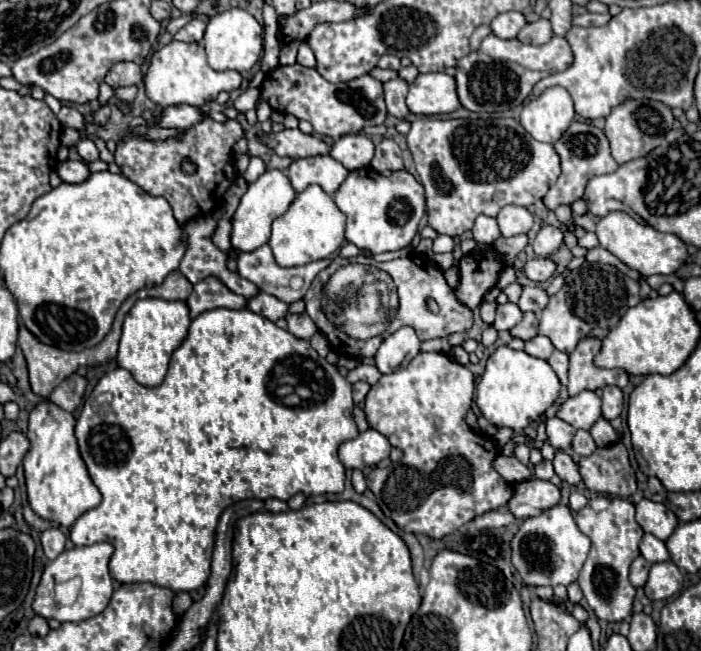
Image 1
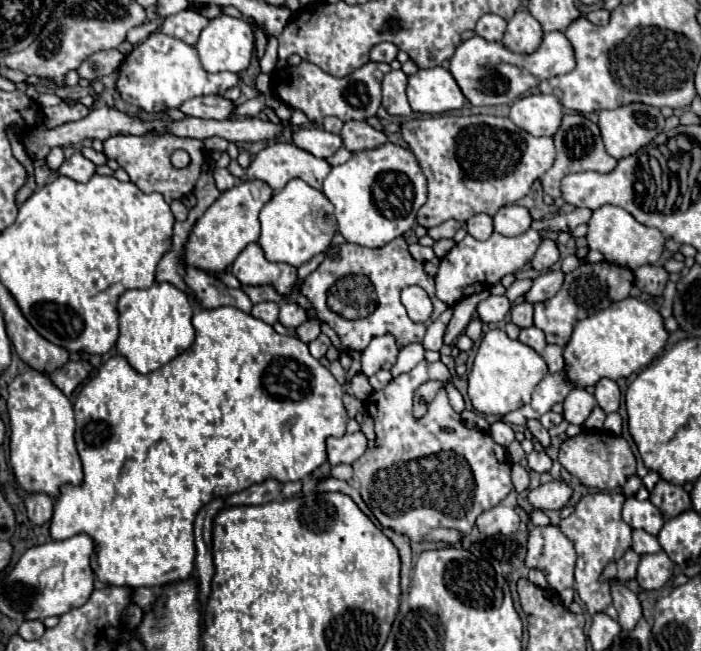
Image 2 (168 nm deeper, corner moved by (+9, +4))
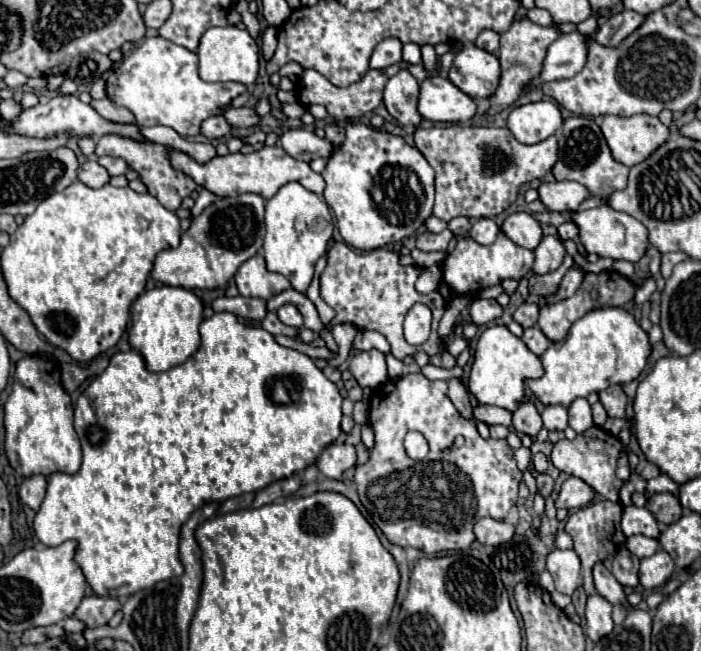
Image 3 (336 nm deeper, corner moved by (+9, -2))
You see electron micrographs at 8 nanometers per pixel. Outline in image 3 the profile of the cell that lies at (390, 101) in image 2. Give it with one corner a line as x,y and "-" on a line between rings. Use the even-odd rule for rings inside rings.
399,71
393,75
383,93
383,101
387,111
401,123
401,125
419,125
421,115
417,111
417,101
419,101
419,83
417,79
407,71

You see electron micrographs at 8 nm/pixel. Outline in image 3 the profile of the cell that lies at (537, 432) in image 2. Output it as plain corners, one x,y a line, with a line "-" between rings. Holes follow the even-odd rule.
533,401
521,403
511,415
513,415
513,427
521,433
527,433
529,437
535,437
539,433
539,429
543,427
541,415

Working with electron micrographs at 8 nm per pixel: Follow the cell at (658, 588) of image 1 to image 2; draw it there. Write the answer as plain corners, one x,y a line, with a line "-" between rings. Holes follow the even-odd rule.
665,551
645,555
645,557
641,557
639,569
637,569
637,583
645,591
661,589
671,579
673,567
675,567
675,563
665,555

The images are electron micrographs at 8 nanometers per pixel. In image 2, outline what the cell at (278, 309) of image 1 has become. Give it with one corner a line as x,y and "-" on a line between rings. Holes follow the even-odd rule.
273,301
257,303
257,305
253,305
251,315
261,319
261,321
265,321
265,323
269,323
269,325
273,325
277,321
277,315
279,315
279,305
273,303

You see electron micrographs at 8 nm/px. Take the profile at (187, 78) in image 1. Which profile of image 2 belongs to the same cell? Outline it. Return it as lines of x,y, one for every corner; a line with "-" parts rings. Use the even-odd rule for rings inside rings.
151,33
143,43
139,43
123,61
119,69
117,89
121,91
121,97
127,103
133,103
149,113
179,107
183,101
211,95
211,93
223,93
225,89
235,87
239,77
235,73
223,71
223,73
207,73
201,63
199,55
193,45
187,45
185,41
177,41
175,37
169,37
165,33

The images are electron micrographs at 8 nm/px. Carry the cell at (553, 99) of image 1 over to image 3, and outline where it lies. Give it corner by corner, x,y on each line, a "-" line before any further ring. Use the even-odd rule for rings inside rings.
539,101
515,107
507,119
507,127
513,137
525,145
533,145
547,139
561,125
563,117
553,101

